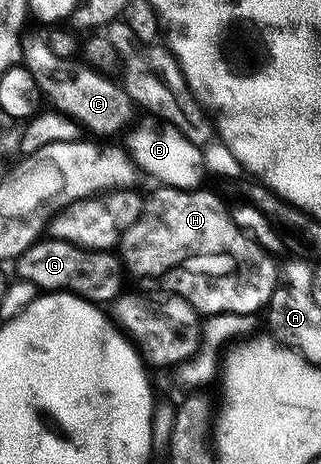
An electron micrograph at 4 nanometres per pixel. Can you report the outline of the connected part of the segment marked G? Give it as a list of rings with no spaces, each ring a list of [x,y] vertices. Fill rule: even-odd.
[[[43,237],[18,255],[16,266],[17,278],[28,281],[42,293],[68,291],[71,295],[87,299],[89,303],[110,305],[124,291],[124,268],[121,258],[113,250],[89,251],[68,241]]]

